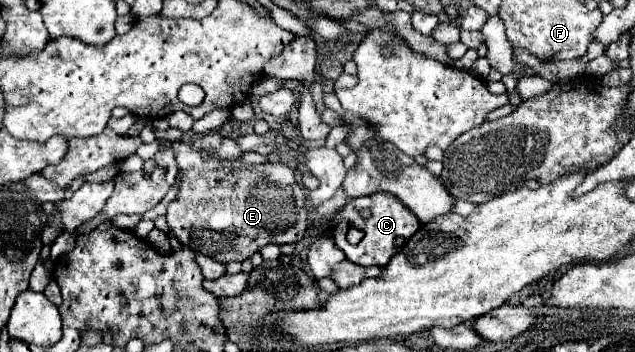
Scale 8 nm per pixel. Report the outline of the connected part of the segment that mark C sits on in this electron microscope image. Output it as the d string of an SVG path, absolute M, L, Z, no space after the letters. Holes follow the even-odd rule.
M374 193L374 195L366 195L366 197L358 197L358 199L350 199L336 215L334 215L334 241L336 247L344 251L346 259L368 267L368 265L376 265L376 267L386 267L388 261L406 245L406 241L420 229L420 221L416 215L410 213L410 209L406 209L396 197L388 195L388 193ZM350 227L356 229L364 229L366 235L362 239L362 253L358 251L358 245L350 245L346 241L346 233Z

